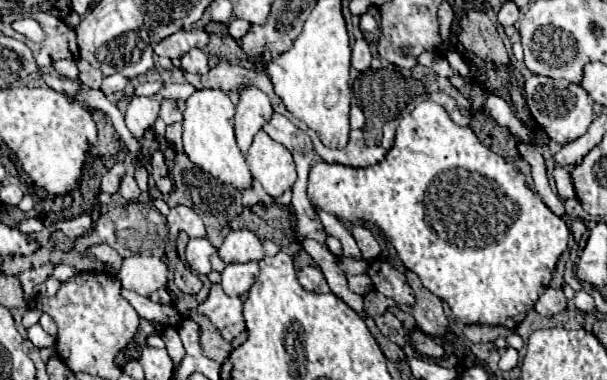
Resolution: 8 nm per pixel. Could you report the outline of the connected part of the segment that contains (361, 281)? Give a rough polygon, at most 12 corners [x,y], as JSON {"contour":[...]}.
{"contour":[[366,274],[348,278],[352,292],[364,296],[372,288]]}

